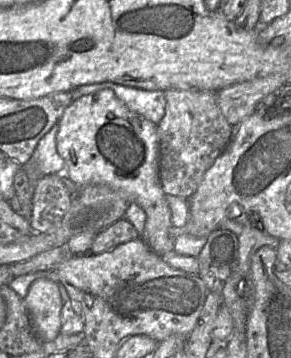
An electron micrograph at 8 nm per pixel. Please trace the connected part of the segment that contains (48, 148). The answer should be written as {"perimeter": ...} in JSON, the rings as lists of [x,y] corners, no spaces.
{"perimeter":[[[55,124],[50,130],[39,140],[32,156],[32,162],[37,165],[40,174],[62,174],[65,170],[65,162],[57,152],[56,135],[58,125]]]}

